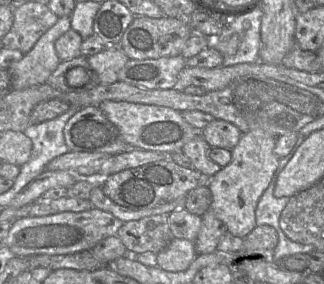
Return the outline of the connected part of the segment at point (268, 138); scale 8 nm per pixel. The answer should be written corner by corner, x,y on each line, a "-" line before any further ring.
261,129
242,134
238,144
231,149
230,163
207,179
207,186
212,194
209,209
224,223
227,233
245,238
257,226
257,204
270,184
281,159
274,153
277,137

